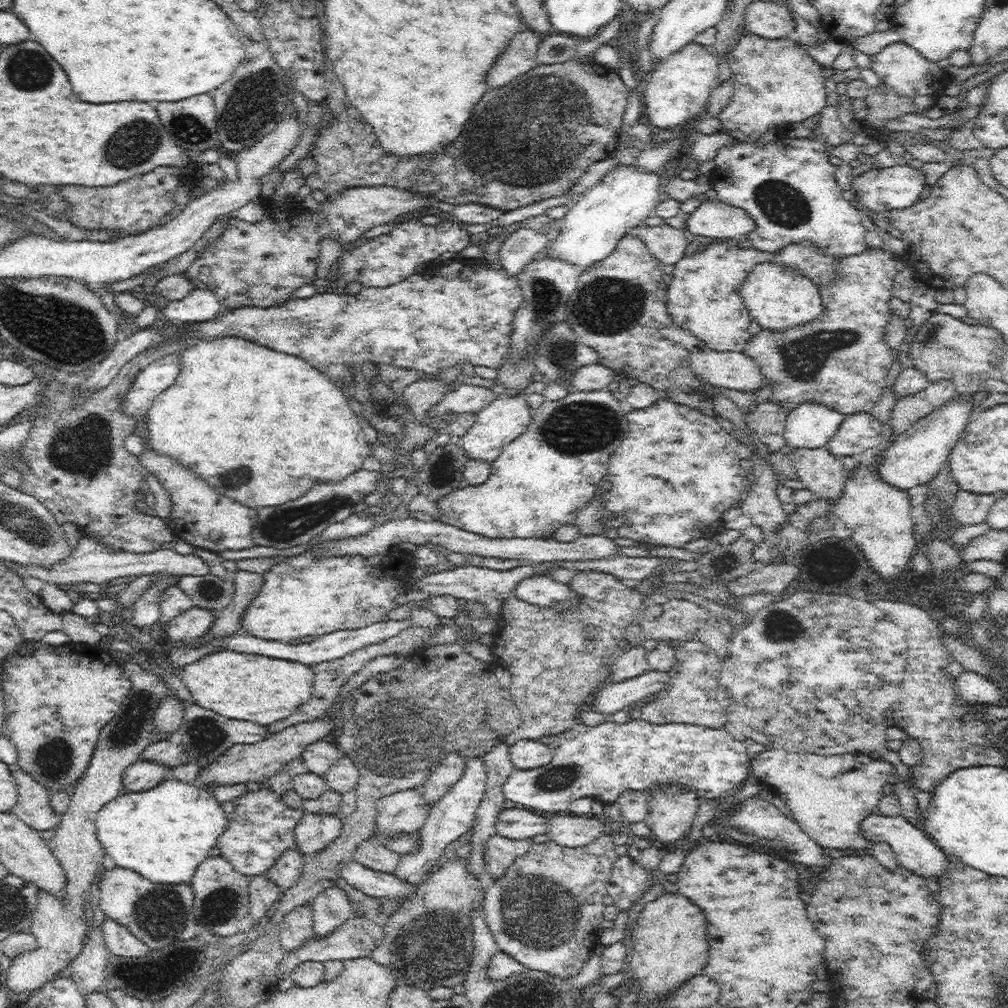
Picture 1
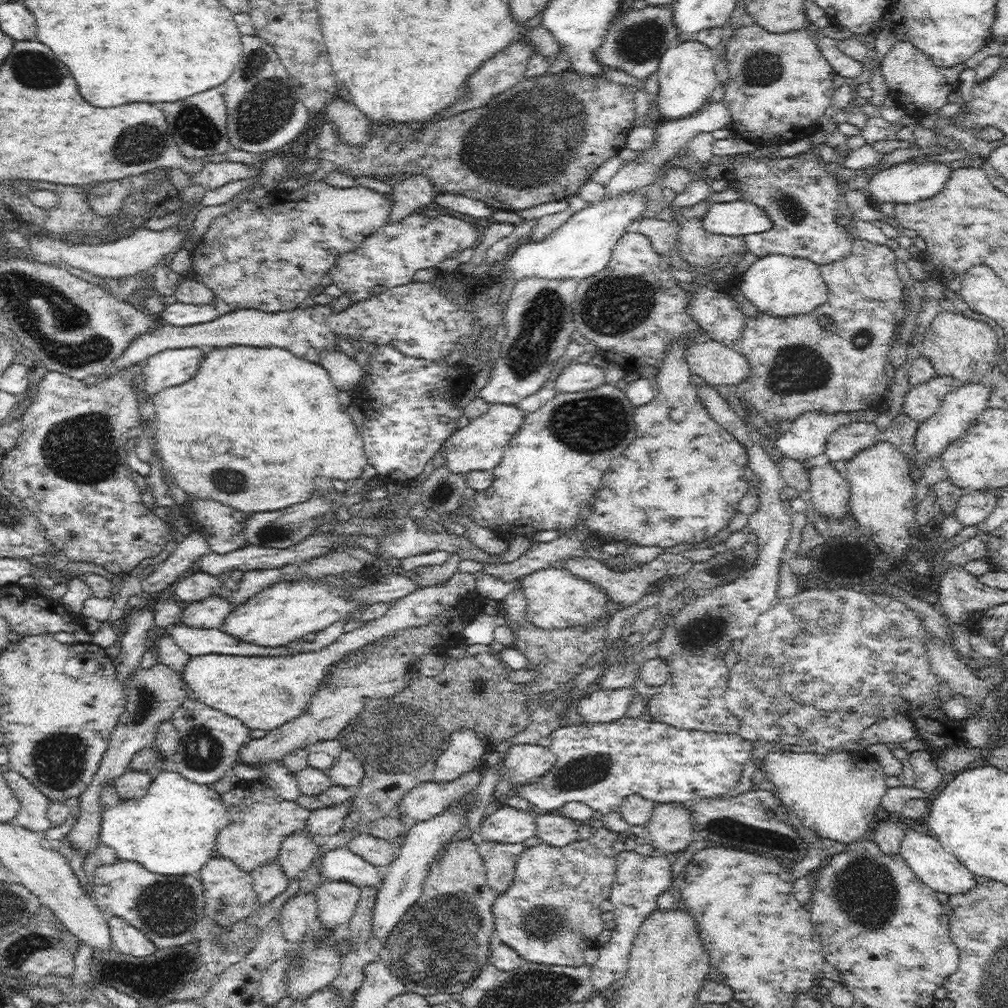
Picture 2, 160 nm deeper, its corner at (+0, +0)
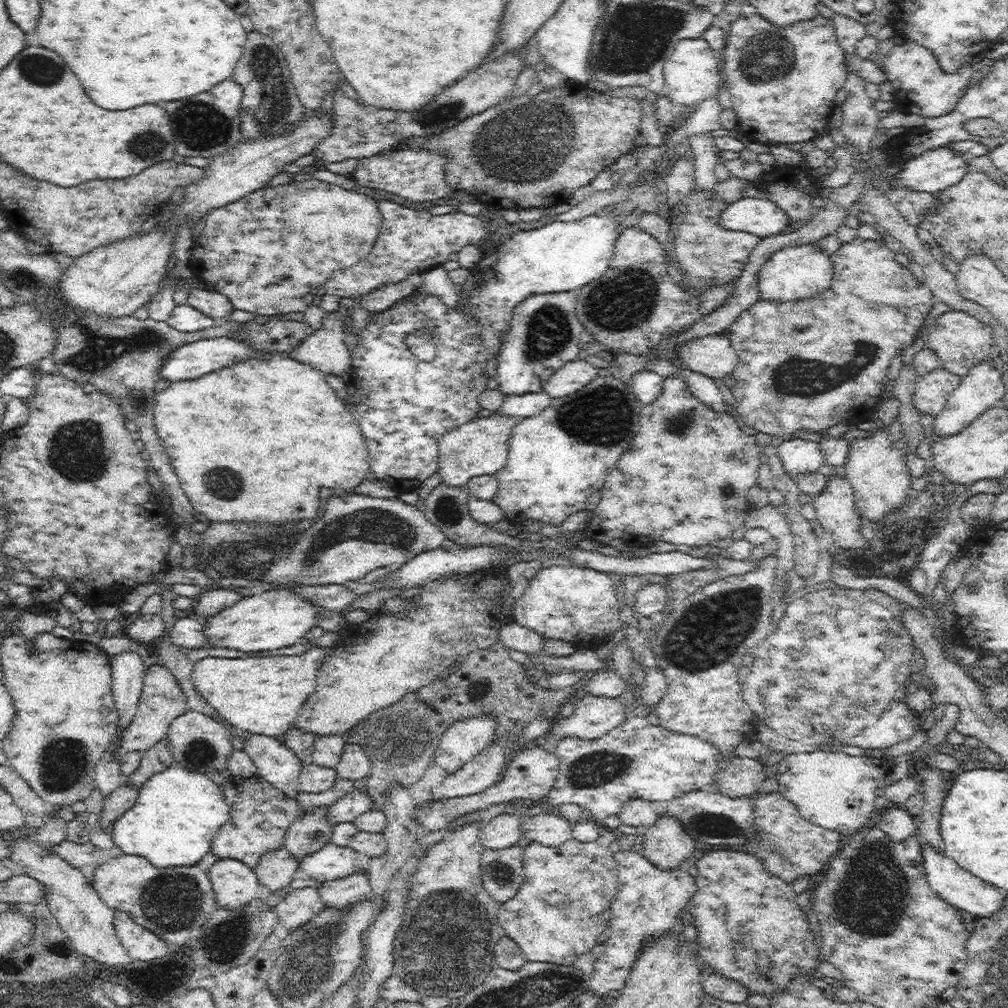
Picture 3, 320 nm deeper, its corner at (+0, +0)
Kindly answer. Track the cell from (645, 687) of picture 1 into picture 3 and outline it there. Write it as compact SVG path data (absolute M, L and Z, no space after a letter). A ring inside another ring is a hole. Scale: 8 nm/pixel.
M586 694L578 699L570 716L558 721L551 734L558 738L585 738L594 740L620 726L628 717L622 700Z

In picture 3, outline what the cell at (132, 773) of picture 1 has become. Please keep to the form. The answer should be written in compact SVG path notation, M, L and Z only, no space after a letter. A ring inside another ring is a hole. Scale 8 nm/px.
M127 783L115 788L104 800L103 809L98 824L102 829L110 832L113 825L121 818L122 814L128 812L137 801L139 788L128 786Z

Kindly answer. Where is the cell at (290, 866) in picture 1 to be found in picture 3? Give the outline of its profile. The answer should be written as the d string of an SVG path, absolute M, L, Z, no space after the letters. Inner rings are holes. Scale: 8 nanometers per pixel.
M327 806L307 810L285 832L283 846L298 862L331 842L333 826L328 821L326 812Z

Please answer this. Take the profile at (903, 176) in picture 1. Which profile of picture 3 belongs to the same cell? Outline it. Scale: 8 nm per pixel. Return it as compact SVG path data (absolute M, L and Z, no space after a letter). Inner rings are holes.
M939 146L923 152L920 156L903 160L904 166L890 181L892 187L906 187L908 190L927 193L938 193L948 186L960 182L971 169L962 155L952 151L950 147Z

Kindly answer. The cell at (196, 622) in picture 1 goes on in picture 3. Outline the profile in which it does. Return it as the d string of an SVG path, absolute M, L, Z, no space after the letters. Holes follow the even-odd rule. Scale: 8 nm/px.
M216 587L212 590L203 590L198 596L198 603L194 604L189 613L205 621L206 618L216 616L222 610L234 606L242 598L243 596L235 588Z

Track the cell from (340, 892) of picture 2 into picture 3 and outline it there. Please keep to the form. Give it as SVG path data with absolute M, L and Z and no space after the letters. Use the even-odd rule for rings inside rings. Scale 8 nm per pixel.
M362 870L338 880L320 882L318 894L324 906L341 909L356 901L372 897L372 890L368 877Z

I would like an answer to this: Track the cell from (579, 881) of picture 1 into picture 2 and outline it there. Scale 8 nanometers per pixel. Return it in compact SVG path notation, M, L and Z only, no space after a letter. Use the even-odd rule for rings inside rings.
M599 824L588 840L576 839L562 848L542 841L524 849L516 860L510 888L492 905L496 942L510 946L524 961L584 965L586 950L599 948L597 940L605 924L600 904L609 900L615 878L614 842L614 832Z

